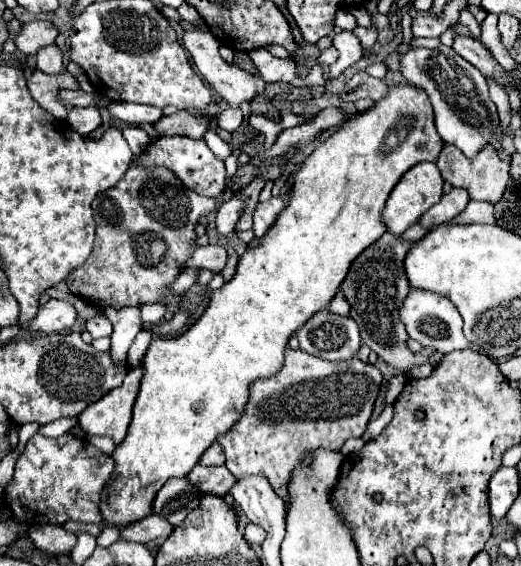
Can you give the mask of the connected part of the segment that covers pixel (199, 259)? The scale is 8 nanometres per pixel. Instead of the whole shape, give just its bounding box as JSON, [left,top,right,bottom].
[186,245,228,273]

